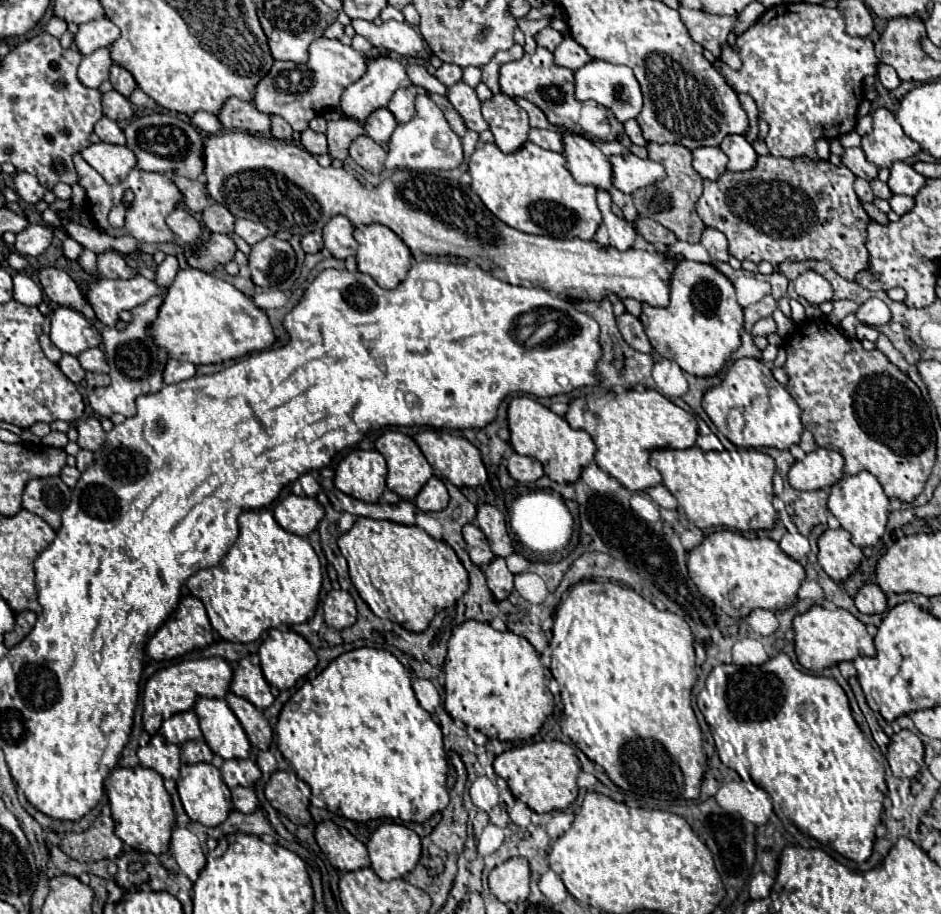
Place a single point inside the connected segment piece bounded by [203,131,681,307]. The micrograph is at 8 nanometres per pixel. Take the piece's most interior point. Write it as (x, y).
(269, 181)

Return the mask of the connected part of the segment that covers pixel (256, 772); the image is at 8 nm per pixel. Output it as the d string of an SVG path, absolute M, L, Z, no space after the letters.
M231 759L223 763L221 775L227 787L233 789L237 785L251 787L257 779L261 778L261 771L256 762L251 759Z

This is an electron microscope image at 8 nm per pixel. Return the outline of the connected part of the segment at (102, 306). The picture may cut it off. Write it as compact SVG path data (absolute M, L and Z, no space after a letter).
M137 275L133 279L101 279L85 285L85 293L101 323L113 327L121 311L143 305L153 295L165 295L167 287L159 287L155 279Z

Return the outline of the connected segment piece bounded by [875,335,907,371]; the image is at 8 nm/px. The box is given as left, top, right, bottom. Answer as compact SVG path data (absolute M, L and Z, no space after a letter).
M879 335L879 339L877 339L877 343L875 343L875 347L895 365L895 367L899 367L901 371L907 371L907 361L903 359L903 355L891 345L891 341L885 337L885 335Z

